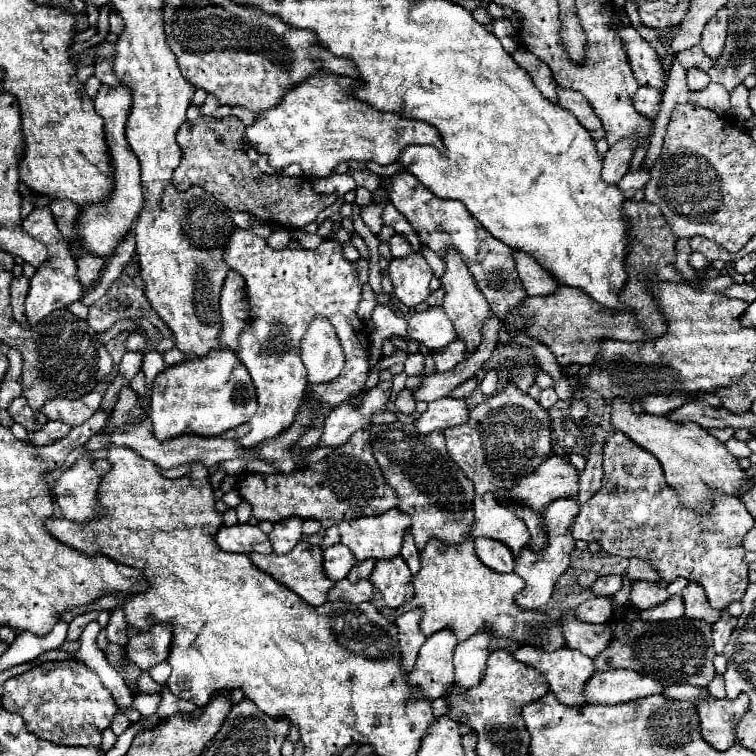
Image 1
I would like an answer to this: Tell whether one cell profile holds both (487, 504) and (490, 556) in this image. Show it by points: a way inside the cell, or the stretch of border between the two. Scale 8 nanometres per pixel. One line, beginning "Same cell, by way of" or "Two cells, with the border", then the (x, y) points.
Two cells, with the border (474, 539), (478, 537), (487, 537), (501, 541), (502, 543), (505, 543), (507, 546), (509, 546), (509, 548), (513, 551), (514, 557)

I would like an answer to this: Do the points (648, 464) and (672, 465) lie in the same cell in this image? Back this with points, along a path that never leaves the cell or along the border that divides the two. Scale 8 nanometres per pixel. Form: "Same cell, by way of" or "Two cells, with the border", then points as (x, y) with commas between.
Two cells, with the border (623, 434), (637, 444), (637, 446), (657, 457), (664, 472), (664, 479), (669, 483), (669, 486), (677, 490), (681, 502), (685, 503)

